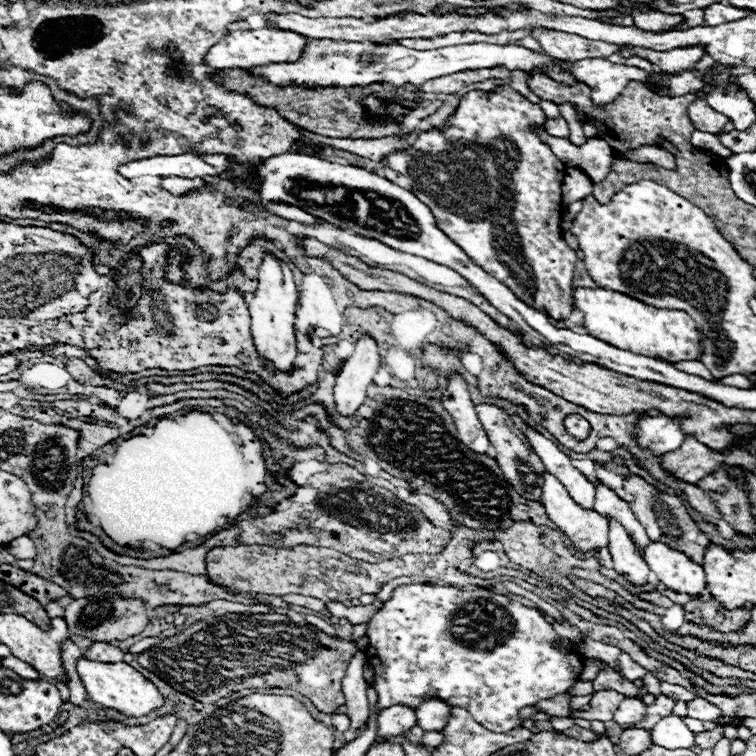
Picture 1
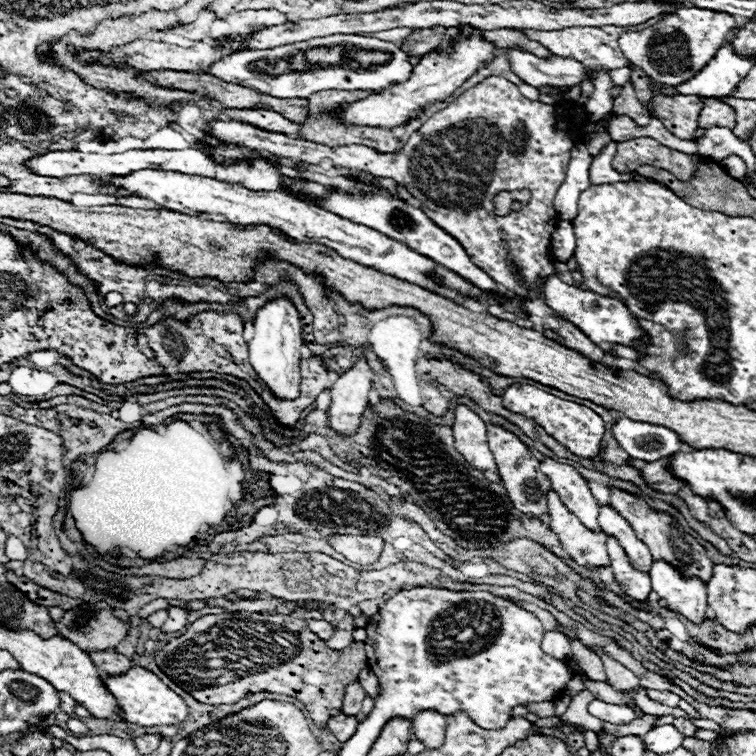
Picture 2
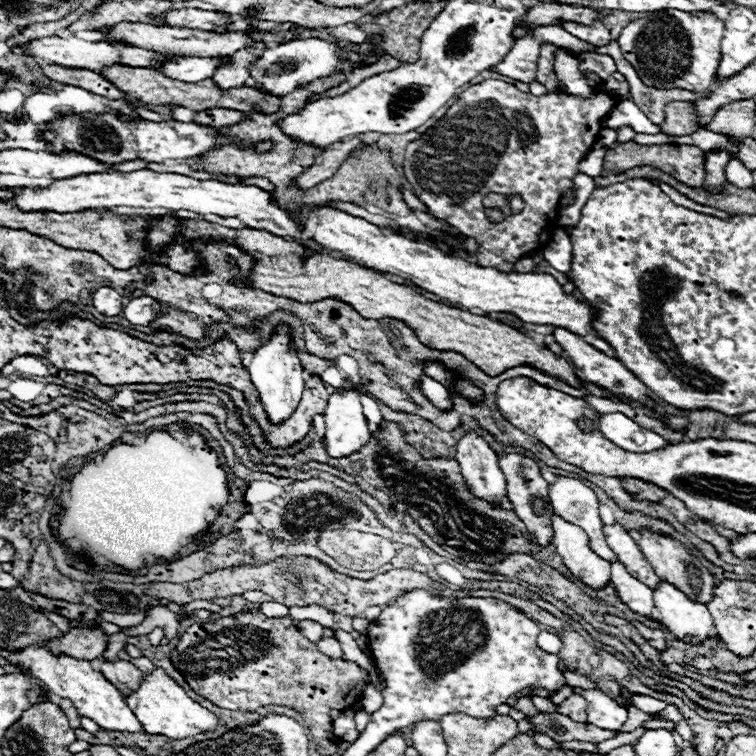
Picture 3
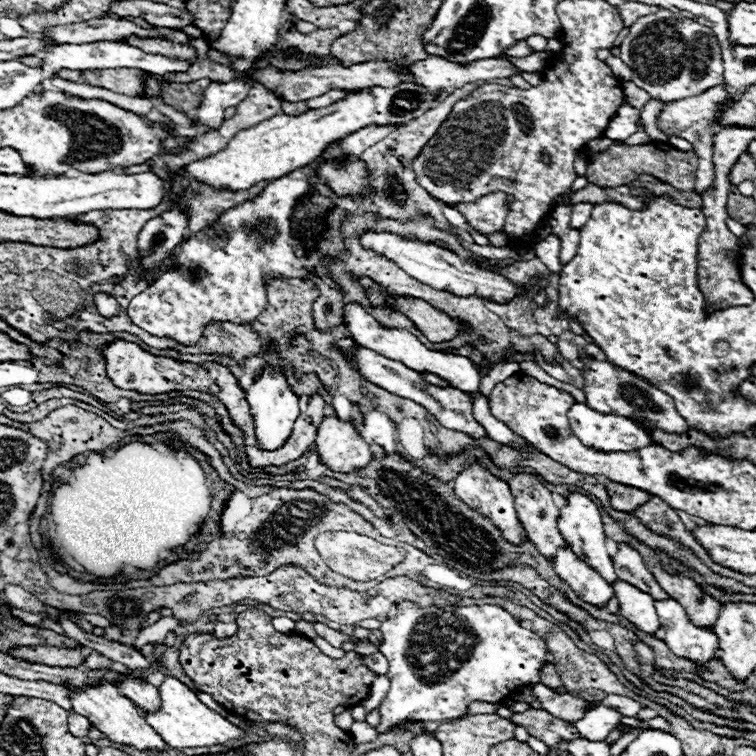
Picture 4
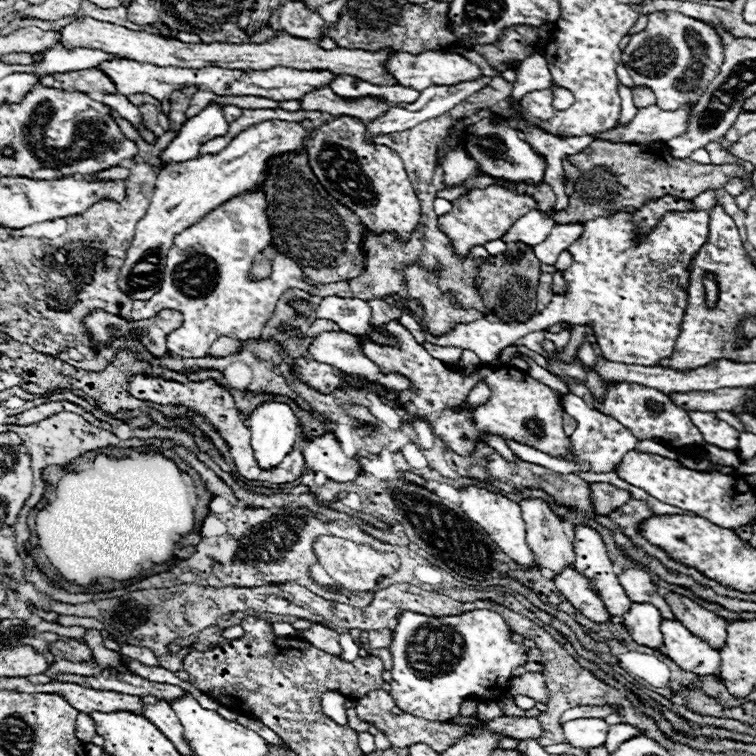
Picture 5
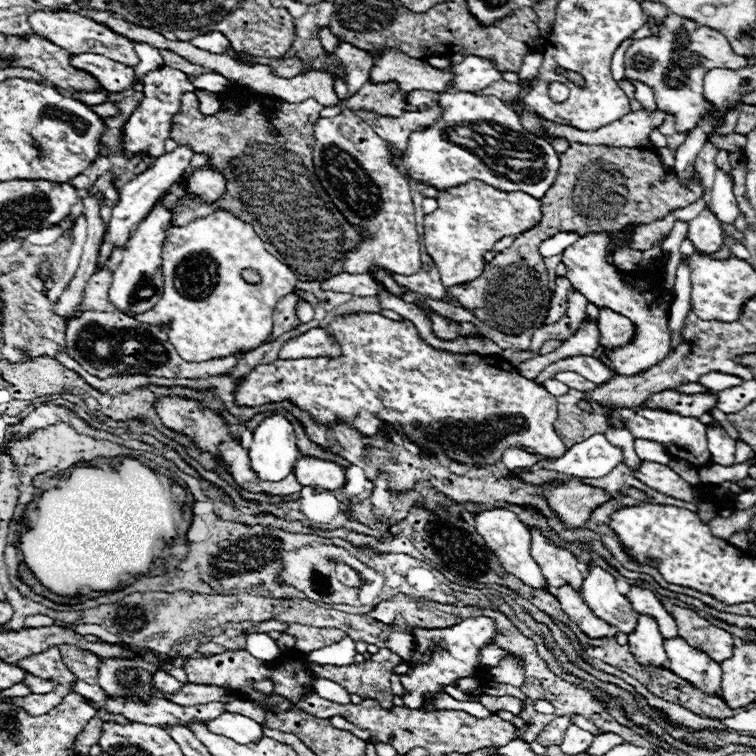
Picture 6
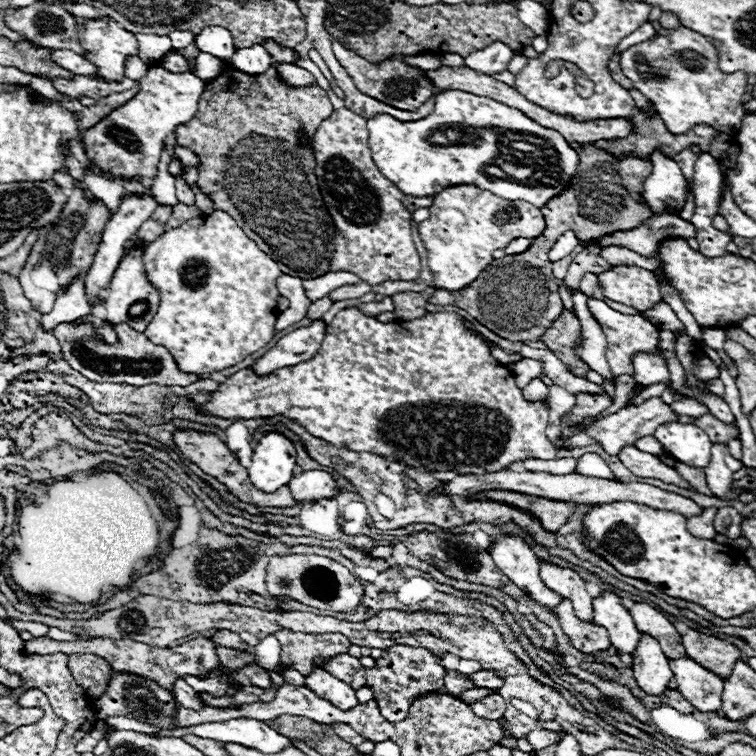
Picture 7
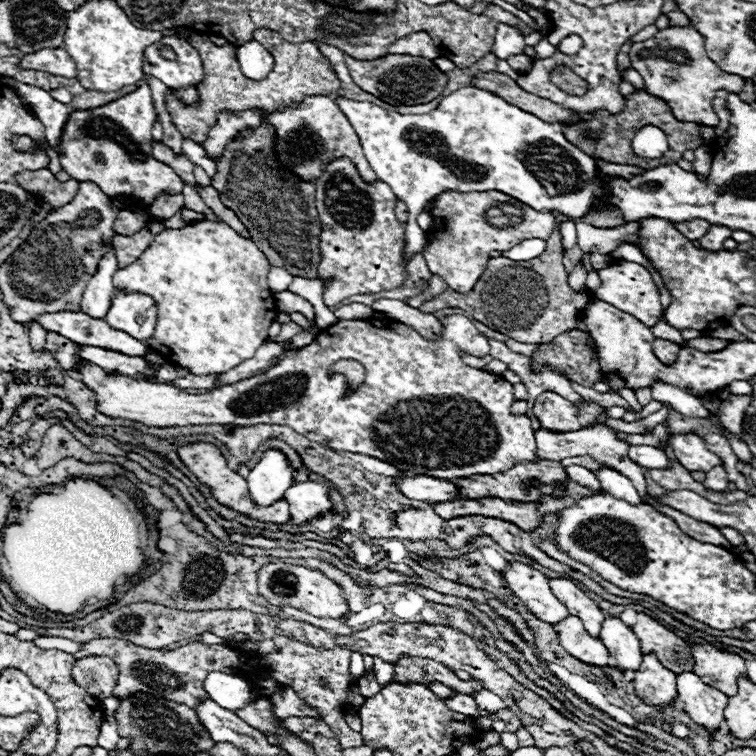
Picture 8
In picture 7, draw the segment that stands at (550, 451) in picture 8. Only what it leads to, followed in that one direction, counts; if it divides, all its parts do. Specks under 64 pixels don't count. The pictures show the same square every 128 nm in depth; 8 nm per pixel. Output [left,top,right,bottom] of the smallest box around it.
[586,398,678,454]

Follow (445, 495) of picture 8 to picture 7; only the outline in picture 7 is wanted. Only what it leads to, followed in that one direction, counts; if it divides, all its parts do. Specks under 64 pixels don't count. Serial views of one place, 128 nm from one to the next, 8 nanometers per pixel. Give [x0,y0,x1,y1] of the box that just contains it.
[448,470,702,518]

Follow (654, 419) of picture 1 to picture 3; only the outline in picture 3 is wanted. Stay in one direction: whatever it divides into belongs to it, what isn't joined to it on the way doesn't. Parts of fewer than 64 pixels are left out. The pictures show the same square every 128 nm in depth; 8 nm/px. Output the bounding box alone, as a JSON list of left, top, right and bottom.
[596,412,668,454]

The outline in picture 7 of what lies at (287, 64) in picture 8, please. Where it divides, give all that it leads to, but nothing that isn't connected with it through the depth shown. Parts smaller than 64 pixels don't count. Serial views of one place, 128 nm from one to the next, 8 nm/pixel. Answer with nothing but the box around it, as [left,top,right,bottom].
[176,42,334,280]

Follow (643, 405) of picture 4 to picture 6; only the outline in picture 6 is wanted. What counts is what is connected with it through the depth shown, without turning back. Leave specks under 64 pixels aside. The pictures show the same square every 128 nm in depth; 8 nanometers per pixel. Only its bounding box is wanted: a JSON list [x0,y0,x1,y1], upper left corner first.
[618,406,710,466]

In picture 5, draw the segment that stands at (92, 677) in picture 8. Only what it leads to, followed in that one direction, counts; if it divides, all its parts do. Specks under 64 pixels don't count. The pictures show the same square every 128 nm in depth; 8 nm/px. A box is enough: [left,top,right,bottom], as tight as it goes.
[48,638,92,662]

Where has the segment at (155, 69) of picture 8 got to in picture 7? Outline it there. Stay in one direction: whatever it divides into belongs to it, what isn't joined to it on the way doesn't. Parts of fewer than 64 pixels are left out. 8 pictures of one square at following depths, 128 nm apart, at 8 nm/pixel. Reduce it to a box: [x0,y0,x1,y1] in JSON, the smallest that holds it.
[158,50,226,82]

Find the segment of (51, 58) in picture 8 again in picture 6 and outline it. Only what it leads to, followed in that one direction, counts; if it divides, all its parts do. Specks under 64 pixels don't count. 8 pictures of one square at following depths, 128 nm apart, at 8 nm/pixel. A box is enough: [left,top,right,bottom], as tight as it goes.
[70,54,134,92]

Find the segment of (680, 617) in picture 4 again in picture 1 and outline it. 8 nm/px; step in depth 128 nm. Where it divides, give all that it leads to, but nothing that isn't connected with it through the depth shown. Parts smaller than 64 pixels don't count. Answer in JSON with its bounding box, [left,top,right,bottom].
[644,542,706,596]

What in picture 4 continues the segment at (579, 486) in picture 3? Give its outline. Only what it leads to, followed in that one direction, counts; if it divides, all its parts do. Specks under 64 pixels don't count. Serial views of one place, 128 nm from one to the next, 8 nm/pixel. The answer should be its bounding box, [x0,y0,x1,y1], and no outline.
[558,492,616,582]

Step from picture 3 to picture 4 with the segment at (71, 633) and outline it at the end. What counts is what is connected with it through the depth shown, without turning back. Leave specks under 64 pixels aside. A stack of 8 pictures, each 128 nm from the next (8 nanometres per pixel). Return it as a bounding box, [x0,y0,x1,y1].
[10,646,86,668]

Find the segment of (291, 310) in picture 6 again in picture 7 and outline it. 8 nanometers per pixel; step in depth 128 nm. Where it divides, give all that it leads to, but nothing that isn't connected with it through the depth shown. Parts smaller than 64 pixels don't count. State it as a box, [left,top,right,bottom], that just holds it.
[328,282,372,302]

